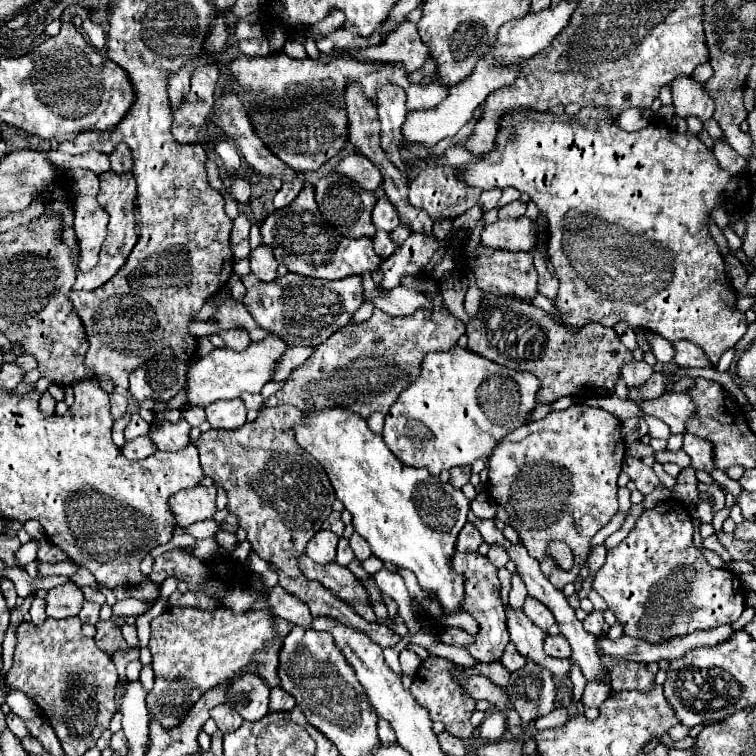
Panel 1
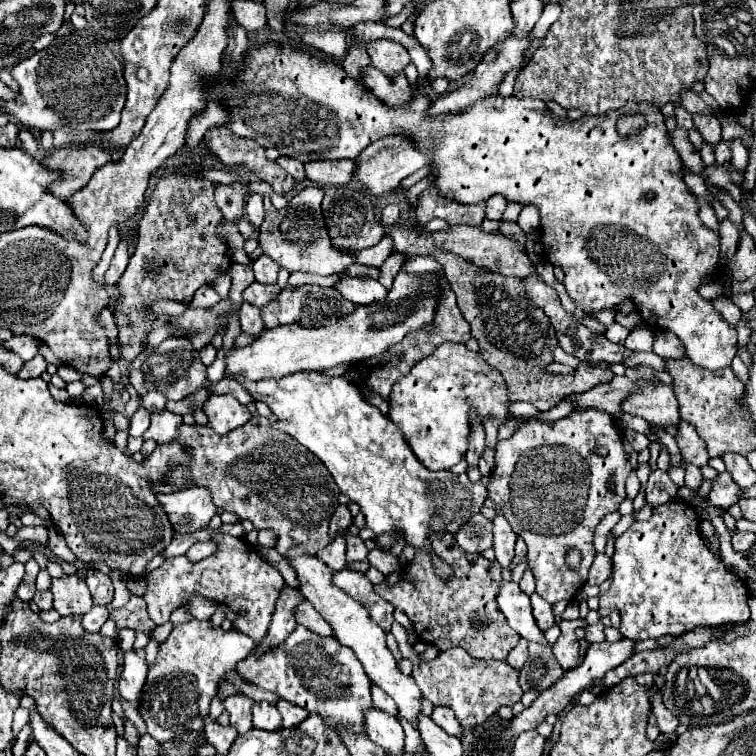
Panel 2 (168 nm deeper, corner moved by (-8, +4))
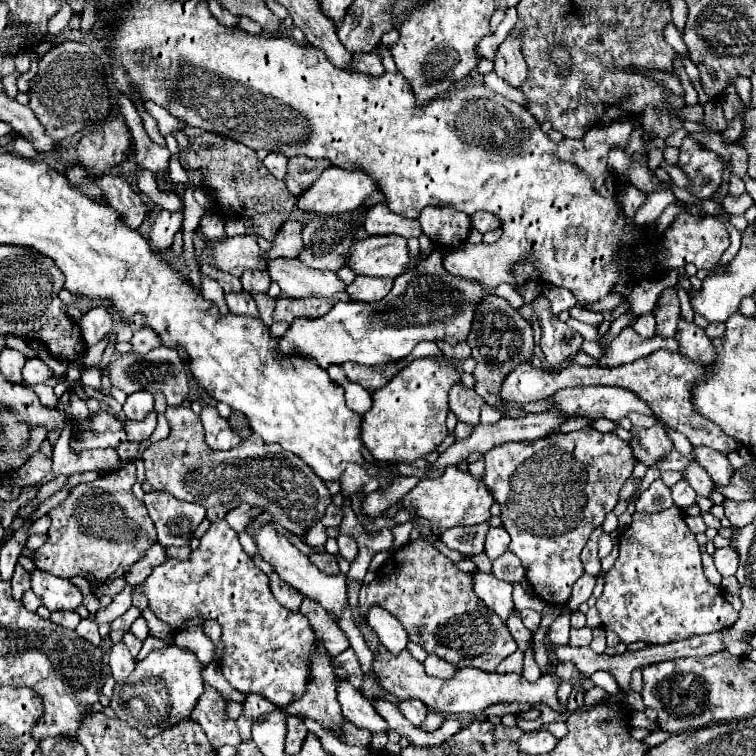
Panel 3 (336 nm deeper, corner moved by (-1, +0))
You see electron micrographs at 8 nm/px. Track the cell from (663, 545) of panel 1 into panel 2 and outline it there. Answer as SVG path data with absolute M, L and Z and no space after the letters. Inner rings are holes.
M674 501L660 507L654 507L652 517L648 521L634 521L632 527L616 539L614 551L614 581L606 593L600 595L600 615L610 615L612 609L620 613L620 633L632 641L658 639L662 635L678 637L684 631L692 631L696 627L716 627L728 623L740 623L750 619L748 609L748 587L746 583L726 569L726 565L716 559L700 535L700 517L690 503Z

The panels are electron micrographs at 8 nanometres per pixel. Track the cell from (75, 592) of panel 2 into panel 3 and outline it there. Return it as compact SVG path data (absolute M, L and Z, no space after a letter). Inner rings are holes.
M39 569L31 573L31 589L43 597L43 605L49 611L77 611L83 601L81 591L73 583Z

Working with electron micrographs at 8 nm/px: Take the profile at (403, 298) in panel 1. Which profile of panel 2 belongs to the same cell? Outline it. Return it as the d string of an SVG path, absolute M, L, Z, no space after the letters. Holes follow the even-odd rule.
M340 273L334 287L342 293L344 299L356 305L368 305L384 299L386 295L386 289L372 277L350 277L346 273Z

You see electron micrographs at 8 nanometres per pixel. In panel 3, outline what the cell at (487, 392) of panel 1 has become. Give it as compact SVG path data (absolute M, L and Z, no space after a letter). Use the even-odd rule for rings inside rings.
M421 357L411 361L405 369L401 369L385 387L373 391L373 407L363 415L361 423L361 439L369 453L377 461L399 461L413 465L415 461L423 459L427 453L435 451L437 445L447 437L445 419L449 413L449 391L453 385L461 383L459 365L449 357Z

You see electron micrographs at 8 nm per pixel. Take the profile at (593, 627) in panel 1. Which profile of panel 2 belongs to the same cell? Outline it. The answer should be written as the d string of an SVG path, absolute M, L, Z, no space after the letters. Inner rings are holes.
M594 623L594 625L588 625L586 627L586 637L584 637L588 643L598 643L598 641L604 641L604 625L602 623Z

